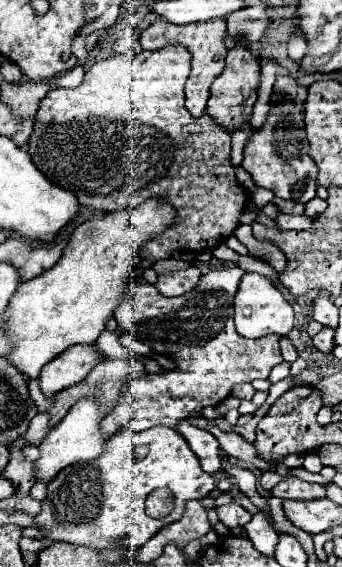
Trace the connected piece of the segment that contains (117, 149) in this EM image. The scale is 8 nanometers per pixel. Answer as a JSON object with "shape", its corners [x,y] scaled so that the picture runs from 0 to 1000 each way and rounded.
{"shape":[[[480,79],[480,86],[409,90],[409,93],[368,90],[357,97],[333,97],[327,104],[275,111],[251,125],[246,143],[240,143],[234,153],[222,153],[222,157],[152,157],[152,160],[135,164],[135,171],[117,178],[117,192],[111,192],[105,213],[99,213],[99,235],[88,238],[88,249],[82,249],[82,270],[94,277],[94,287],[111,295],[111,302],[123,302],[129,312],[140,319],[152,319],[158,326],[170,326],[193,337],[228,340],[222,351],[246,365],[316,376],[316,372],[374,369],[380,351],[386,351],[386,365],[427,354],[433,347],[491,351],[515,365],[520,386],[515,386],[509,407],[491,407],[491,411],[456,418],[450,429],[427,432],[433,446],[421,446],[415,453],[433,457],[433,460],[462,460],[480,450],[485,450],[480,457],[497,457],[509,450],[497,443],[515,443],[515,439],[532,439],[532,443],[614,443],[614,436],[632,436],[637,429],[661,425],[690,407],[690,400],[702,397],[702,379],[725,369],[725,358],[731,358],[731,337],[719,330],[708,330],[708,323],[690,316],[684,295],[673,287],[673,238],[655,235],[649,228],[632,228],[632,220],[620,220],[620,213],[608,213],[608,199],[567,210],[538,185],[538,150],[544,150],[544,139],[556,132],[556,104],[561,104],[561,97],[550,93],[550,86],[538,86],[538,79]]]}

